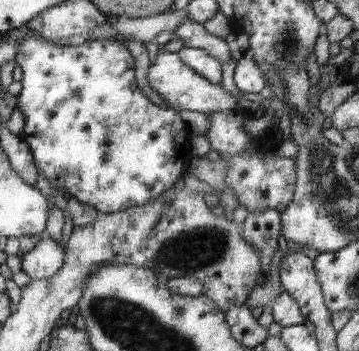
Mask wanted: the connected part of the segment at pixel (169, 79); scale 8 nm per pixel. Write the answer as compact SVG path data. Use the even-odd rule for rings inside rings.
M158 50L153 63L149 65L146 81L176 111L188 110L209 115L238 107L237 99L233 94L230 94L220 82L210 81L182 61L179 52Z

